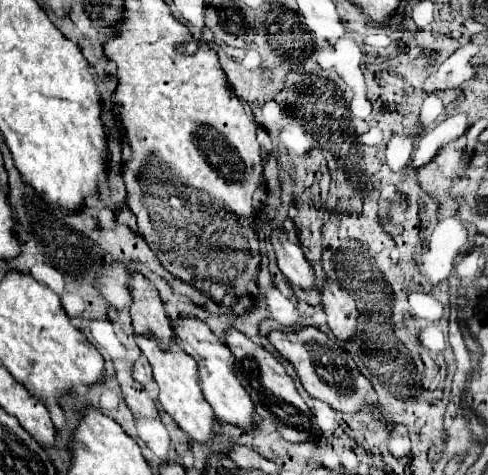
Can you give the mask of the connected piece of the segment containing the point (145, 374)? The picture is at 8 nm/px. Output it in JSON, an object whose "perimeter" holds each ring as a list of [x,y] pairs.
{"perimeter":[[[141,356],[141,358],[135,362],[133,378],[135,378],[137,382],[141,382],[143,386],[149,386],[149,384],[155,382],[155,380],[153,380],[153,374],[151,374],[151,366],[149,366],[149,362],[147,362],[145,356]]]}

